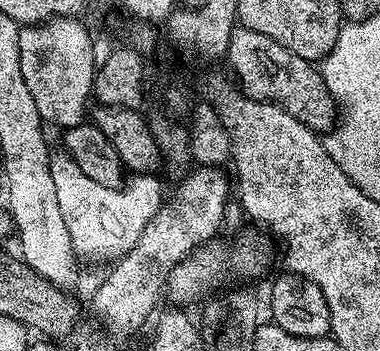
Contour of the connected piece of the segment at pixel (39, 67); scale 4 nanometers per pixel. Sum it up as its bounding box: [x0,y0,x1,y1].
[19,16,94,131]

